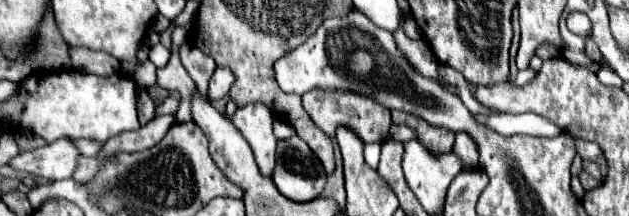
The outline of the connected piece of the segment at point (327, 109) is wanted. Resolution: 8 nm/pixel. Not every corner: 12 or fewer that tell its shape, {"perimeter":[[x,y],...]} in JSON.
{"perimeter":[[315,88],[303,94],[331,138],[339,126],[365,144],[383,142],[389,110],[365,96]]}

